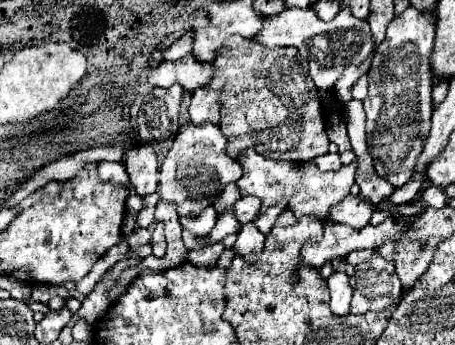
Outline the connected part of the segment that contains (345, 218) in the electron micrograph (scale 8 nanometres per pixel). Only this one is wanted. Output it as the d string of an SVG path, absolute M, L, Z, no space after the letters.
M347 195L341 199L335 209L331 209L331 221L333 223L343 223L353 229L363 229L373 213L373 205L361 197Z

